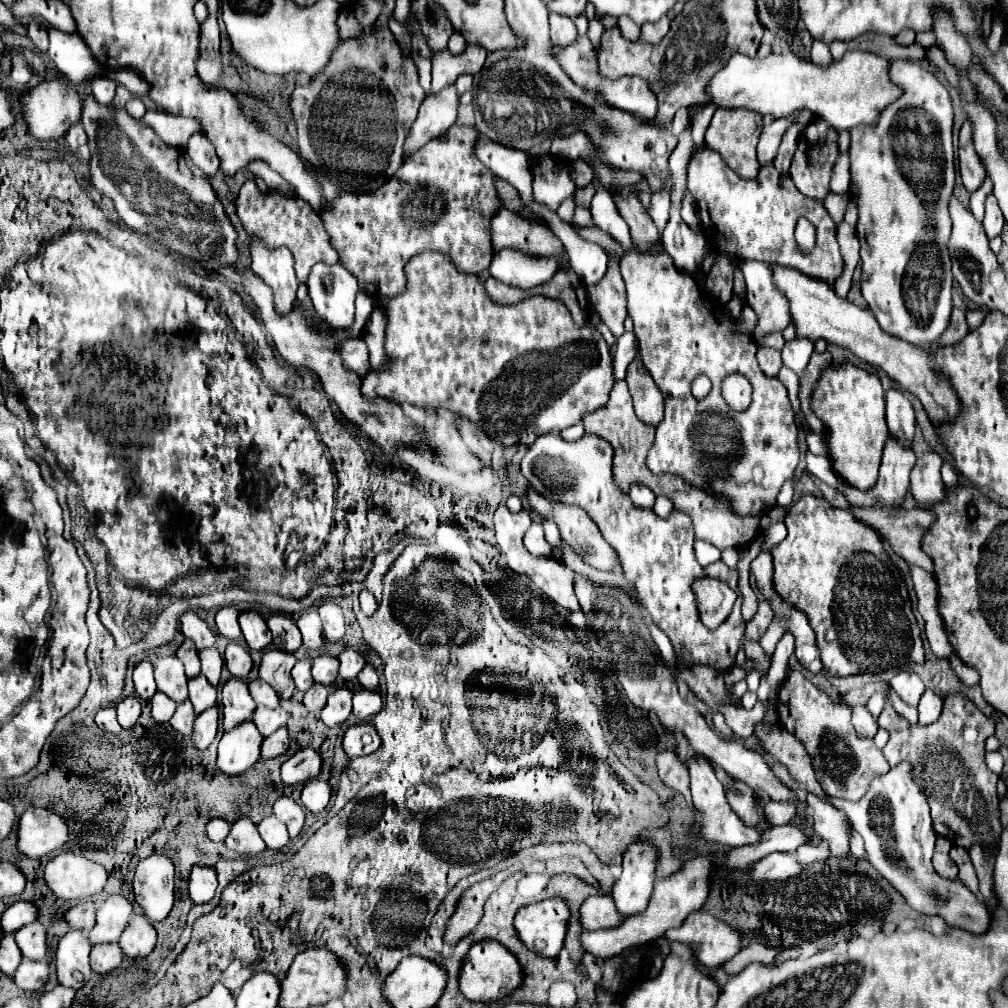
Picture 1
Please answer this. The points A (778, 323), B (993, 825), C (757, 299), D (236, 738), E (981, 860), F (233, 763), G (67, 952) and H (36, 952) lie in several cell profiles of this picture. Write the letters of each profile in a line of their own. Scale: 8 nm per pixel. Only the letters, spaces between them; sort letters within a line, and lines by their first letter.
A C
B E
D F
G
H

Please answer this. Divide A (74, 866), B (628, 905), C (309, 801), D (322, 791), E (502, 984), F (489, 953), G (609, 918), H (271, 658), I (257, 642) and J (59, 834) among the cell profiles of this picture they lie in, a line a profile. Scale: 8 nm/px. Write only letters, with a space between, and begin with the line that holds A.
A
B
C D
E F
G
H
I
J

